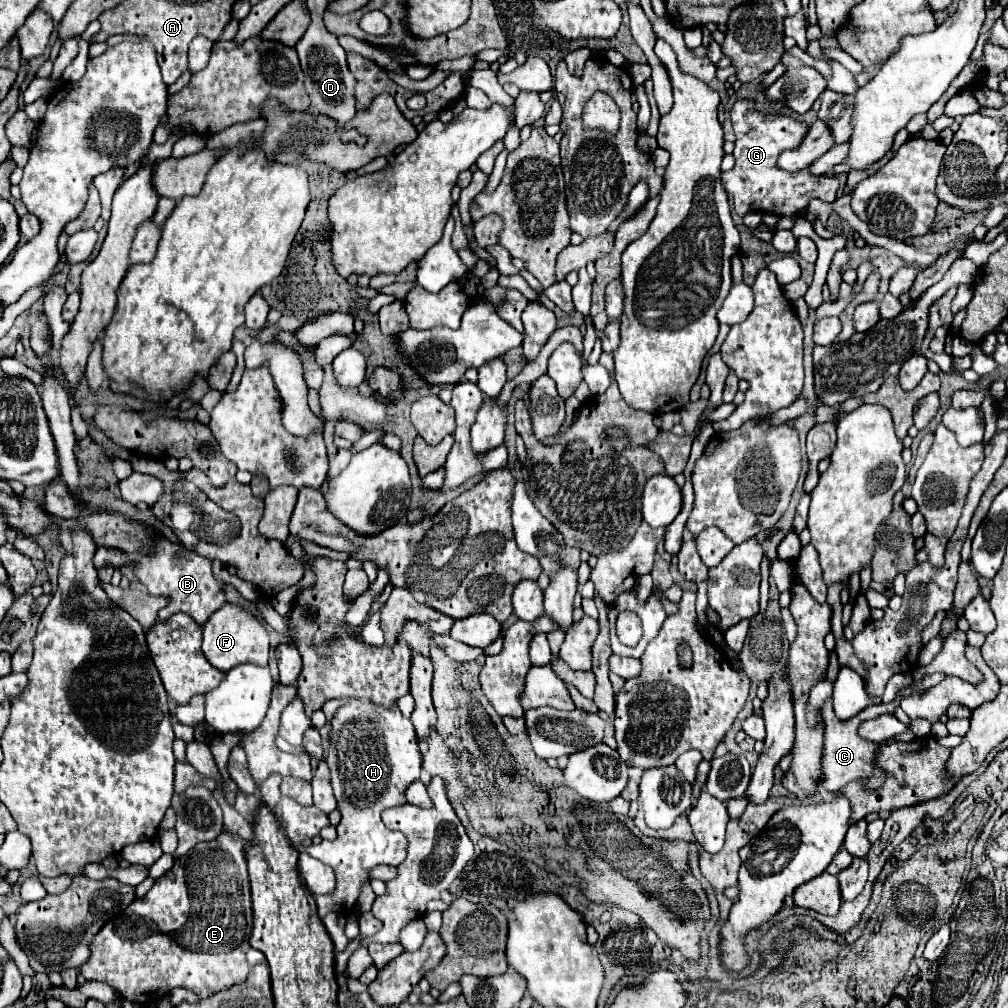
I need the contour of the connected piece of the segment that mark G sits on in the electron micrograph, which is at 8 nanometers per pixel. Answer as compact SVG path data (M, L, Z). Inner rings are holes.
M739 100L731 108L731 120L735 130L735 166L729 172L721 174L723 188L727 194L733 196L734 211L745 216L751 210L759 212L771 212L777 216L801 216L807 208L807 202L811 198L819 198L825 202L833 202L837 198L839 182L835 176L813 176L807 170L801 172L785 172L777 168L777 156L779 152L787 148L795 148L801 144L803 136L807 134L807 124L797 122L789 116L761 116L751 102Z

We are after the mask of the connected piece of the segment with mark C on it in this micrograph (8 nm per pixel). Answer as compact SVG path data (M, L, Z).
M936 672L927 675L922 682L913 683L910 687L901 691L897 698L889 704L877 704L877 706L869 706L861 712L861 716L855 716L855 718L849 718L849 720L837 720L837 716L833 714L833 706L831 706L831 700L823 706L823 730L825 730L825 738L823 738L823 758L821 758L821 778L819 778L819 784L823 788L827 788L829 792L839 792L845 784L849 784L851 780L857 780L857 778L869 778L869 784L873 784L873 788L877 784L881 784L881 778L875 770L875 766L871 764L873 762L873 754L877 752L877 744L871 744L871 742L865 742L857 736L857 726L863 722L863 720L869 720L869 718L877 718L881 714L889 714L889 712L895 712L899 708L899 700L904 696L910 695L914 691L925 691L945 678L945 674Z

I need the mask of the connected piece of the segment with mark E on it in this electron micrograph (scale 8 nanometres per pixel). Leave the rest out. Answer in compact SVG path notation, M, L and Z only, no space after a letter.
M223 832L219 838L215 838L213 842L203 842L203 844L197 844L195 848L191 848L189 854L181 856L175 860L175 866L165 872L161 878L157 878L155 886L143 896L143 898L135 898L125 910L121 916L109 920L97 934L95 938L91 940L89 948L91 948L91 956L87 958L87 962L83 962L83 966L79 968L81 974L85 976L85 980L99 980L99 982L107 982L121 998L125 1000L131 1000L135 1004L141 1004L141 1006L155 1006L159 1004L163 998L169 996L169 992L173 988L187 988L187 990L193 990L199 998L209 998L213 996L215 992L221 992L221 990L227 990L235 984L241 984L247 974L249 974L249 966L247 966L247 960L245 960L245 954L247 950L251 948L249 946L249 936L251 936L251 928L253 928L253 912L251 912L251 890L249 890L249 874L247 874L247 842L243 838L235 838L227 832Z

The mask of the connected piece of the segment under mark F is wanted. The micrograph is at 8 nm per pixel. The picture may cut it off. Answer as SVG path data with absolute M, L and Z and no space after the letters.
M223 604L203 626L203 654L221 672L229 672L239 664L267 666L269 636L263 624L237 604Z

